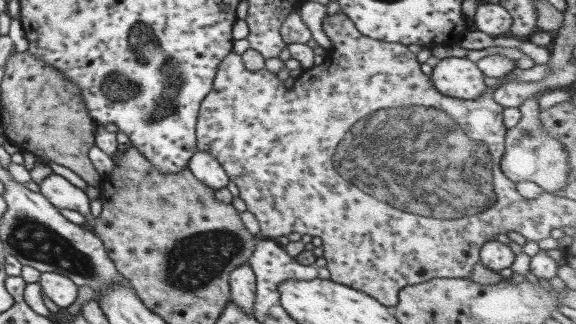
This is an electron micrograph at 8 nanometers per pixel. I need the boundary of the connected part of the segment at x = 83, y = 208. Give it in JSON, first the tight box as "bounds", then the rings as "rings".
{"bounds":[38,172,94,221],"rings":[[[51,172],[38,184],[40,195],[57,209],[70,209],[86,217],[86,221],[94,219],[89,212],[89,198],[69,181]]]}

